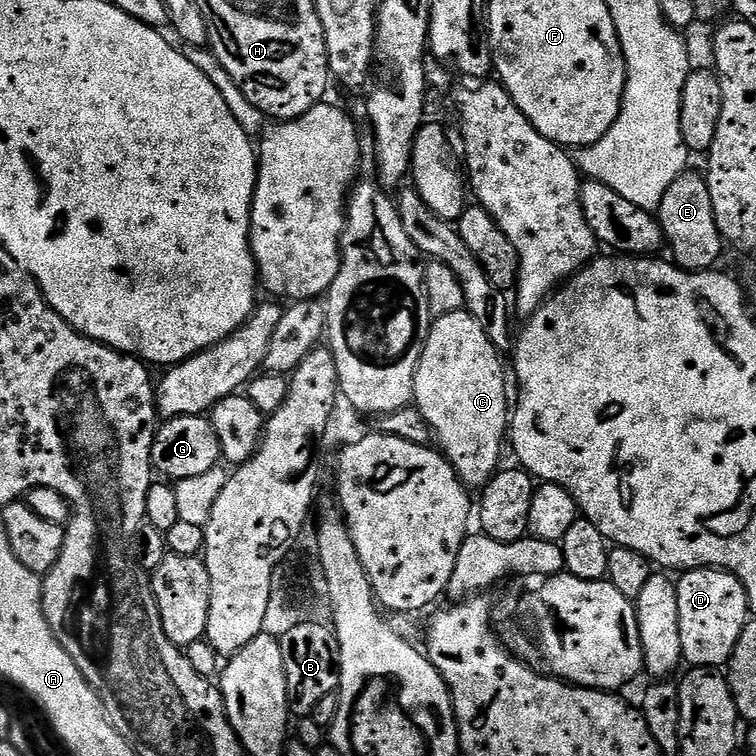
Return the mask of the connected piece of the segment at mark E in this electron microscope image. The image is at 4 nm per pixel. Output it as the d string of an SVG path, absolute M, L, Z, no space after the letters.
M685 170L677 180L670 182L670 190L666 190L658 209L658 219L667 251L672 251L671 259L676 267L685 272L706 272L717 267L716 259L726 248L726 241L714 218L714 202L710 198L707 179L692 171Z

